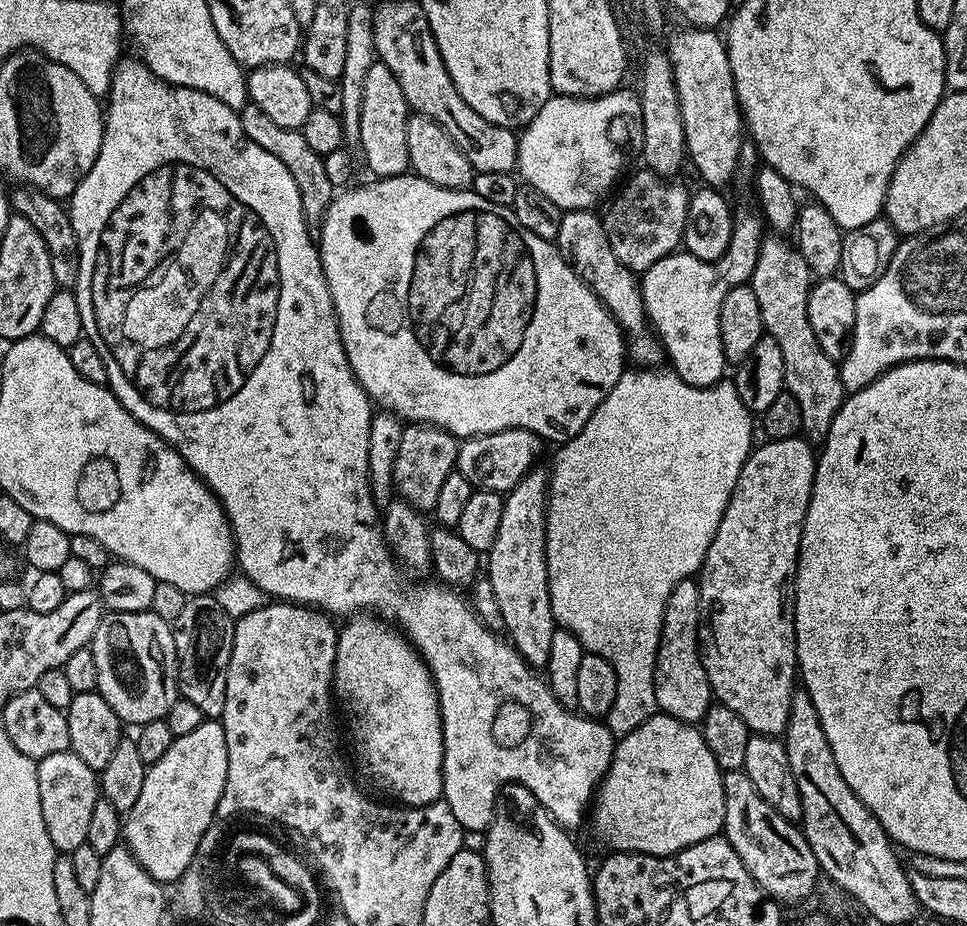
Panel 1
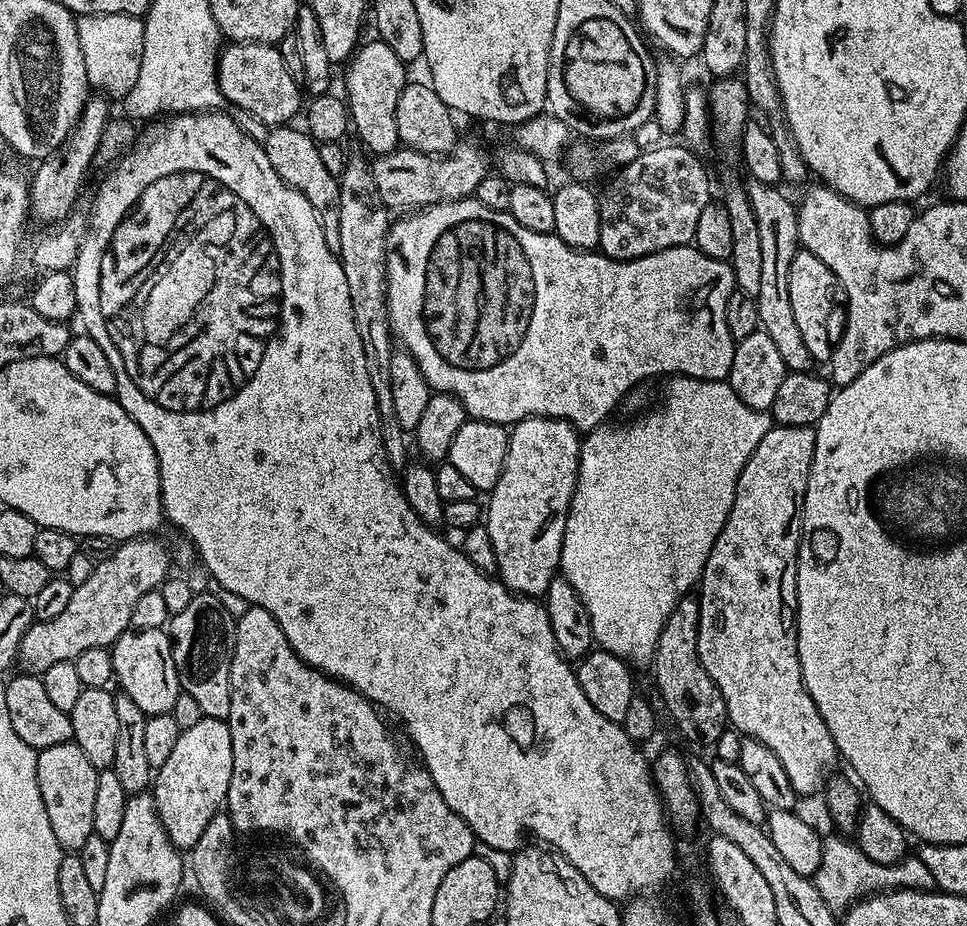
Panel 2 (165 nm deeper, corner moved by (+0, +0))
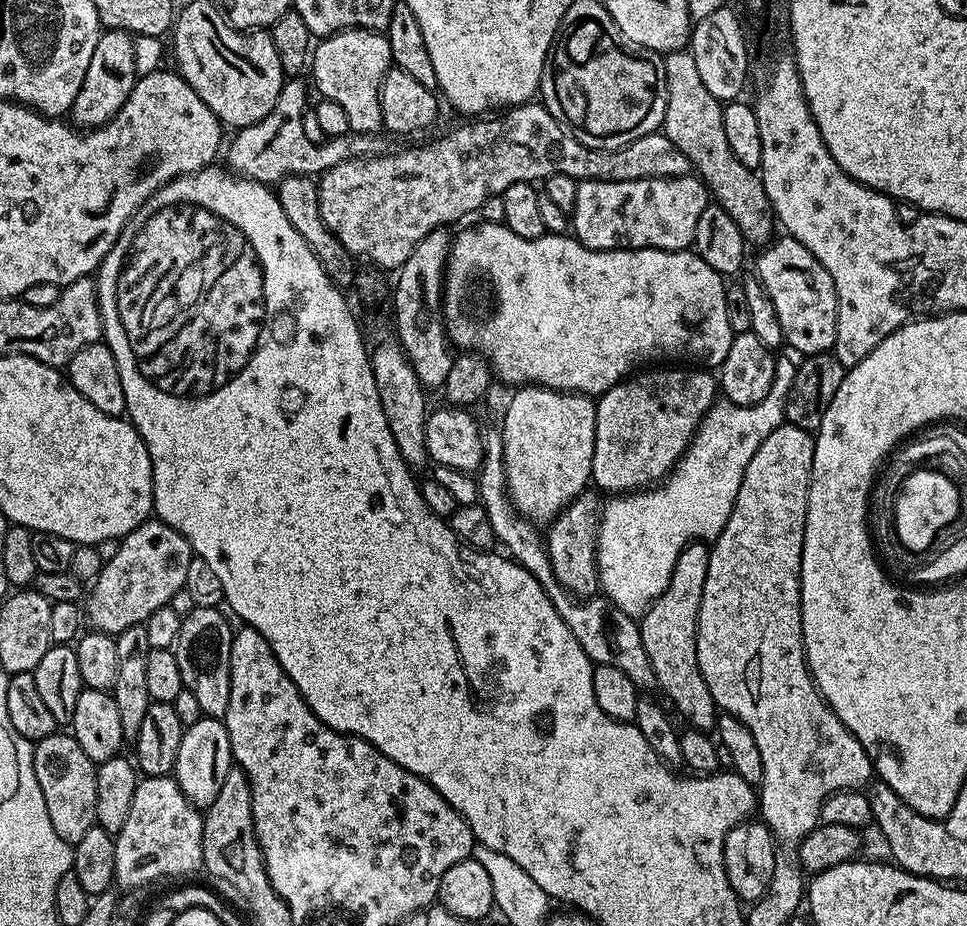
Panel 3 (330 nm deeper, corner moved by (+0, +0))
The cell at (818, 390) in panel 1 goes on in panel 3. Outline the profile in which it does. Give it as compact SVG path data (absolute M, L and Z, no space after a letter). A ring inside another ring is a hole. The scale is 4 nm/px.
M681 50L679 52L670 52L664 56L664 73L666 74L666 114L662 131L665 136L686 154L686 158L692 164L692 172L699 176L708 187L711 199L734 218L738 230L742 230L745 241L749 245L760 244L764 246L773 239L772 224L774 228L774 213L770 198L766 198L766 190L762 186L759 175L753 169L742 166L738 158L734 158L734 150L730 150L730 142L726 138L726 130L722 130L722 114L724 113L721 101L706 90L701 76L698 74L698 65L694 63L691 51Z

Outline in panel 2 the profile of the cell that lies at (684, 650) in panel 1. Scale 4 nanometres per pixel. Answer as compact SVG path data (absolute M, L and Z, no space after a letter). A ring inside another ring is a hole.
M685 598L680 601L670 618L666 618L666 626L662 626L662 634L656 643L656 688L676 723L676 728L688 740L696 744L715 745L716 739L729 727L726 702L714 686L710 674L702 666L698 658L698 622L700 606L695 599Z

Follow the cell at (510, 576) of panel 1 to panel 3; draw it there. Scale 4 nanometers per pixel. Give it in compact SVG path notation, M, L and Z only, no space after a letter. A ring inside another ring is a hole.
M529 384L515 389L512 401L504 412L504 469L508 483L508 496L516 511L537 526L547 525L578 493L589 487L594 458L594 426L596 400L574 392L558 392L554 388L541 388Z

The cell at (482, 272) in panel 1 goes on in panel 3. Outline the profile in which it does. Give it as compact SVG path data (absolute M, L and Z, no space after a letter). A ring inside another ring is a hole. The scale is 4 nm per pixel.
M476 222L473 228L464 228L460 233L455 233L452 236L452 246L448 249L442 297L444 330L457 349L475 352L476 355L484 357L492 367L497 381L505 380L511 386L538 384L541 388L554 388L558 392L574 392L581 396L599 398L603 392L621 383L629 374L657 362L687 362L708 370L719 369L720 363L730 351L730 342L734 335L730 322L726 322L725 287L725 277L706 266L706 262L702 262L702 258L692 250L667 252L657 248L616 248L613 252L603 252L579 244L568 234L545 234L531 240L518 238L518 234L514 234L514 230L510 230L503 223Z

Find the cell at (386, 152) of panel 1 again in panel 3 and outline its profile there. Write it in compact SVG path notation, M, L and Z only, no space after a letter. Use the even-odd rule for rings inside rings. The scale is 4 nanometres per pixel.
M348 28L345 32L323 37L310 53L314 88L316 83L323 99L338 102L338 106L346 110L346 118L350 118L351 131L361 132L364 136L384 128L380 87L391 67L393 62L387 35L365 28Z

